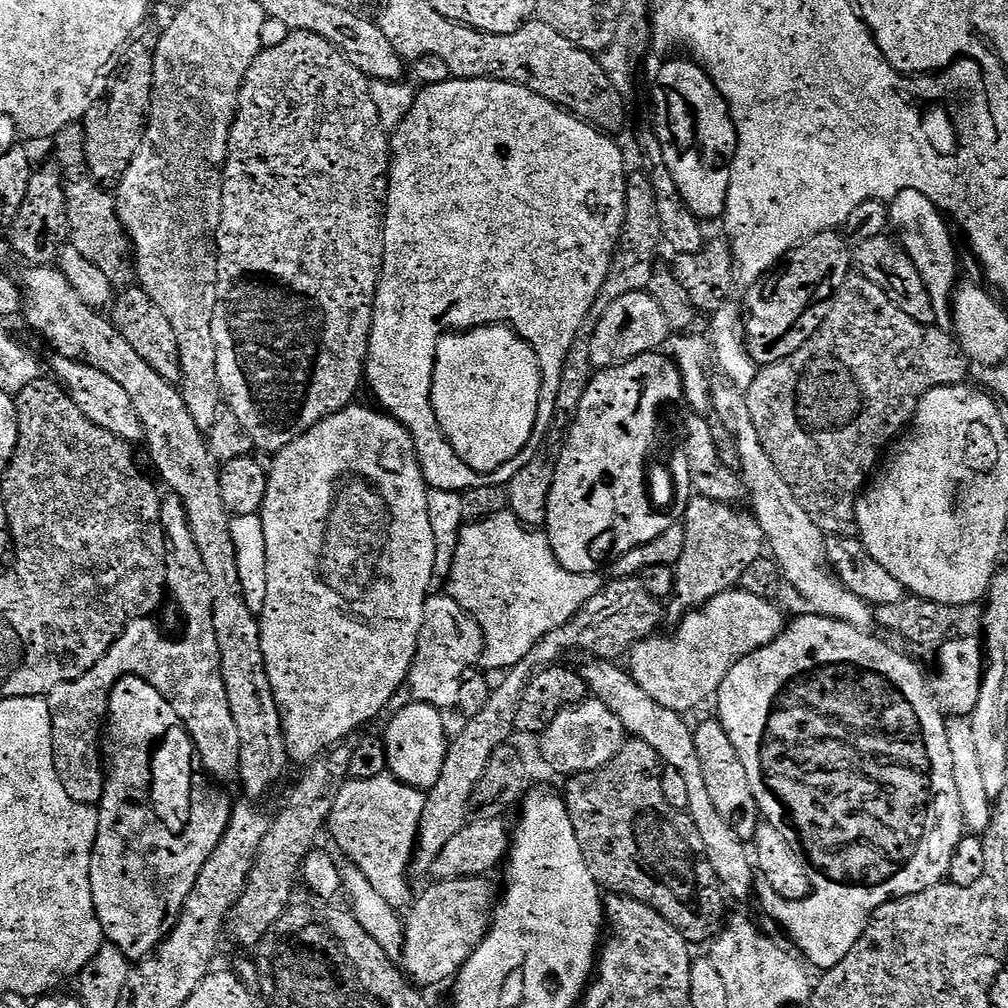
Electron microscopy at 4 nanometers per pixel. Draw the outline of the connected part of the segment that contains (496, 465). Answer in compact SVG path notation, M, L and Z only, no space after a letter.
M486 324L483 328L453 330L441 336L436 344L436 359L432 365L432 409L436 411L440 428L444 431L444 436L450 442L452 449L462 458L462 462L466 462L466 466L470 466L475 472L487 474L498 470L503 464L510 462L510 458L514 458L520 452L525 451L533 443L532 431L538 418L541 390L542 374L534 350L506 324Z

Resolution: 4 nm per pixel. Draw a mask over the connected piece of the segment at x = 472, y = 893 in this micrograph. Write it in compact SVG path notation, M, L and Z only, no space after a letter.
M471 876L461 880L437 880L429 883L429 888L420 897L411 901L404 922L404 946L402 949L403 971L411 983L429 990L435 984L444 984L453 979L461 965L468 960L472 951L484 940L494 911L492 884L484 876Z

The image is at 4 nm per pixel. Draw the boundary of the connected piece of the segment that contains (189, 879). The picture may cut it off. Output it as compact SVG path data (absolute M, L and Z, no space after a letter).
M123 676L112 687L112 693L108 695L108 714L102 728L102 767L104 769L104 792L100 795L98 805L100 817L98 818L98 834L90 862L90 890L100 924L104 927L105 941L120 950L124 956L128 957L129 961L135 962L143 960L159 946L166 935L170 921L180 915L180 908L186 902L202 866L206 866L206 858L210 858L210 854L214 854L214 846L218 846L222 834L228 829L234 804L233 801L228 801L226 793L219 792L216 788L208 788L207 782L209 783L209 781L207 779L204 779L205 781L196 780L196 768L198 772L196 746L188 736L182 718L178 718L172 703L154 686L147 684L141 676Z

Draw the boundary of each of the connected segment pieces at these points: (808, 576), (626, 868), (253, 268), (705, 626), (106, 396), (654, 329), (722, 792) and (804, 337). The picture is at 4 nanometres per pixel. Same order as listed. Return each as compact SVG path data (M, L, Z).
M717 399L714 412L724 419L725 426L732 431L732 436L736 439L741 468L738 475L746 496L749 496L752 502L750 512L760 523L760 529L764 531L771 559L780 568L783 583L787 587L789 584L812 607L809 609L815 615L840 620L859 630L871 629L874 624L873 609L862 598L850 594L850 590L846 590L827 568L824 559L826 537L818 530L818 526L814 526L814 522L810 522L810 514L806 514L806 510L798 506L790 486L786 486L774 464L770 462L770 456L766 454L754 430L747 399L728 401Z
M635 738L625 739L624 745L610 758L606 766L602 766L593 772L583 772L577 776L567 777L568 784L562 789L564 804L568 807L570 822L574 826L574 834L578 838L578 846L582 850L582 858L594 878L594 882L600 885L605 893L617 896L629 896L631 900L645 904L653 908L662 918L666 918L669 926L676 929L685 940L693 945L711 941L722 927L726 912L721 907L722 902L710 902L708 908L704 908L704 916L700 914L688 914L686 920L678 918L678 904L672 898L668 890L660 884L658 876L693 876L698 870L674 870L672 874L662 874L666 868L698 868L698 866L674 866L670 860L670 854L652 854L652 824L673 824L678 819L677 813L668 807L666 798L662 794L660 774L662 761L660 756L646 742Z
M292 32L282 42L282 46L264 48L254 58L250 70L244 75L244 85L240 88L240 100L236 103L236 120L232 123L230 138L228 139L228 161L224 163L224 185L222 186L222 218L219 230L216 231L216 309L214 310L214 346L216 347L216 382L238 422L250 434L253 449L261 448L264 452L275 454L280 452L290 442L294 442L302 434L306 434L314 426L318 426L327 416L340 412L357 399L356 390L362 382L364 373L364 359L368 356L368 339L372 333L372 301L376 298L376 284L380 280L380 268L384 265L384 242L382 239L382 185L386 180L386 173L390 163L390 140L379 126L377 107L371 97L371 83L357 68L350 66L350 62L326 38L318 38L318 34L309 32Z
M729 590L710 598L694 608L685 612L680 624L669 636L653 634L646 640L639 640L627 653L627 671L635 684L640 686L654 700L658 706L664 706L666 710L674 710L681 714L688 714L691 708L696 708L704 699L715 697L721 681L730 671L737 660L748 656L751 652L768 644L775 636L779 636L784 630L786 616L783 616L771 599L755 597L754 594L741 590Z
M59 354L53 355L52 372L55 383L67 392L68 396L94 422L94 426L102 426L102 430L110 430L118 438L128 441L129 444L136 446L144 439L142 424L138 418L138 412L134 410L134 402L130 402L130 397L110 374L102 374L102 370L94 370L94 366L86 366L77 360L71 360Z
M643 291L622 294L622 298L606 306L606 312L602 314L594 334L589 338L588 361L596 370L613 368L647 352L663 349L662 346L666 344L669 336L666 316L650 293Z
M711 719L702 721L694 728L694 746L698 752L698 762L702 766L706 794L710 794L710 802L714 804L714 810L718 812L721 821L736 839L741 842L752 842L757 825L762 820L760 808L756 805L756 799L750 790L750 782L746 778L746 770L742 770L742 762L728 735L721 727L719 719Z
M836 230L819 232L793 248L782 263L772 269L767 279L752 290L757 292L748 296L752 317L745 328L743 325L742 337L750 359L757 366L773 364L782 358L790 358L794 350L802 347L820 329L826 305L850 275L853 264L849 245L844 243L843 235Z

